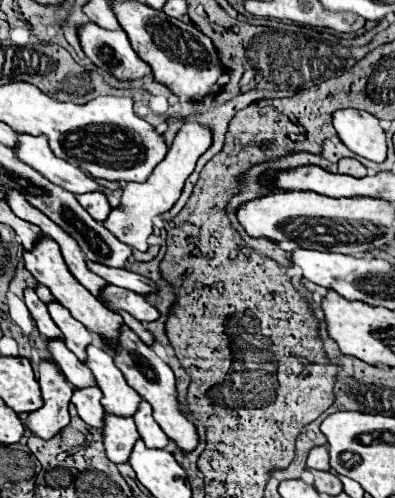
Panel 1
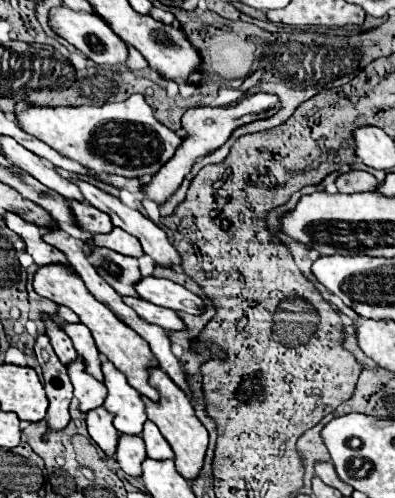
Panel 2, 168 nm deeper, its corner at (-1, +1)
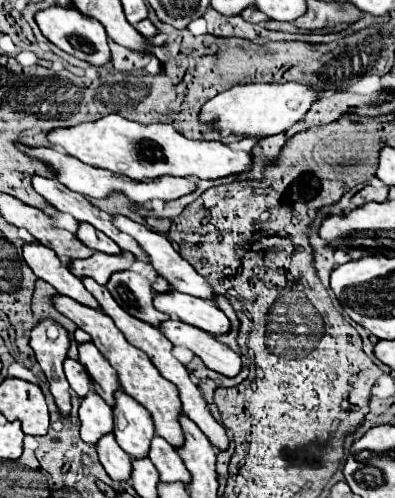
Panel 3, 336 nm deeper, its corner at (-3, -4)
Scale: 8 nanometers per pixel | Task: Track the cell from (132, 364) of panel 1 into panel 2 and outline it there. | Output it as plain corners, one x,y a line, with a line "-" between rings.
151,366
149,368
149,384
159,392
159,400
153,402
147,396
141,396
145,406
147,406
147,416
149,416
149,420
153,420
157,424
157,428
161,430
165,440
171,444
171,448
175,452
177,472
183,478
193,480
193,478
197,478
197,474
199,474
199,470
203,466
203,456
205,456
205,450
207,450
207,444
209,444
207,430
195,418
193,406
191,406
189,398
185,396
185,392
181,388
177,388
177,384
159,366

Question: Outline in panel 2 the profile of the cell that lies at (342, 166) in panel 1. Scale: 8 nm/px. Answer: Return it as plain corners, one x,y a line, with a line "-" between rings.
349,170
349,172
343,172
339,174
337,178
337,188
339,192
367,192
367,190
375,190
377,188
377,178
369,172
363,172
363,170

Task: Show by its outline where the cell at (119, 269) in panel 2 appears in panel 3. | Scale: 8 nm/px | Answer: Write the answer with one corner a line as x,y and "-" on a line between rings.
135,271
115,273
107,283
107,289
127,313
131,313
133,317
139,317
141,321
153,327
159,327
163,321
169,319
165,313
155,309
151,283

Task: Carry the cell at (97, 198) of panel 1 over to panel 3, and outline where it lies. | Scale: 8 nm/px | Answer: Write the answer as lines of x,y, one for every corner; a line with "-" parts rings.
79,225
77,237
79,237
81,243
91,247
93,251
101,251
101,253
107,253
107,255
119,255
121,253
121,249
119,249
119,245
115,245
115,241
107,239
105,233
99,233
91,225

